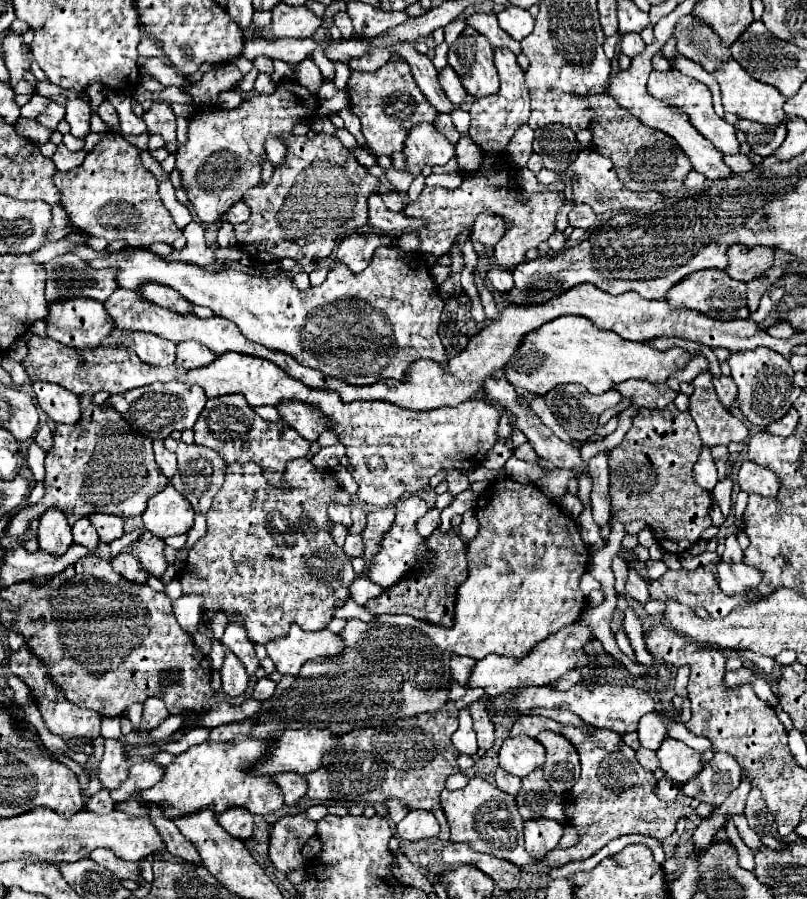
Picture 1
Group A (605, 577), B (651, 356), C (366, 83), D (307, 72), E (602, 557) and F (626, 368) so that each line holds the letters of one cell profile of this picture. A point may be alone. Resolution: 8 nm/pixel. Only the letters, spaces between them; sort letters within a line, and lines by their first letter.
A E
B F
C
D

